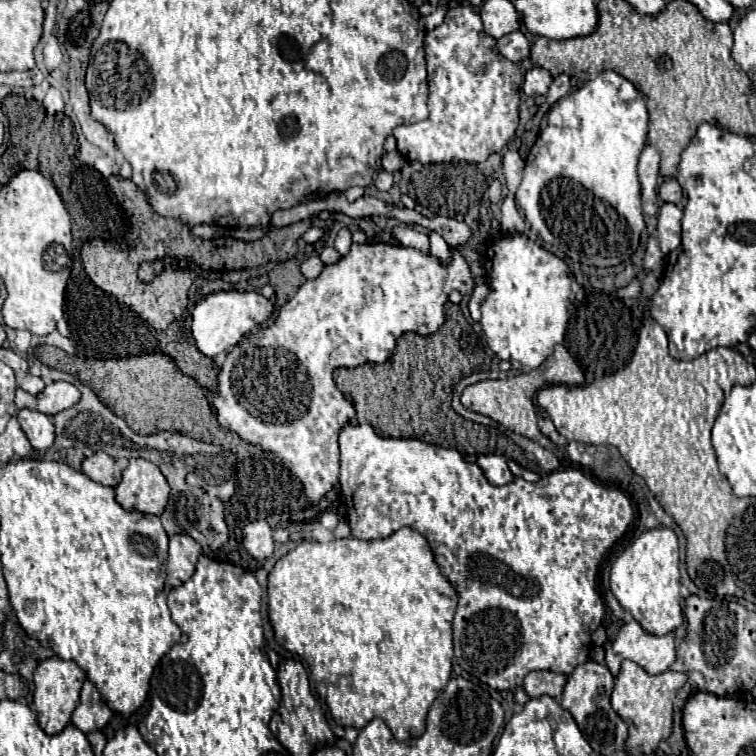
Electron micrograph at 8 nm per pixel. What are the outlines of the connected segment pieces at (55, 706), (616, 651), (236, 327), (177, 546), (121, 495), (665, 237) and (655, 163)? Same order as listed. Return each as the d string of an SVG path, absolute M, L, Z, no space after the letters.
M53 657L49 661L39 663L39 667L35 669L33 681L35 681L33 703L37 709L37 721L47 735L57 735L71 723L71 715L79 705L79 693L85 681L85 673L77 667L77 663Z
M637 621L625 623L605 655L605 663L613 675L619 673L623 659L631 659L647 673L659 675L675 661L675 635L667 633L657 637L643 631Z
M219 291L203 301L199 301L193 309L193 325L191 333L195 337L195 343L199 351L207 357L215 357L219 353L231 351L239 339L249 333L253 327L265 323L273 315L273 303L265 299L261 293L249 291L249 293L239 293L239 291Z
M173 535L169 539L167 557L167 591L183 585L195 573L197 559L201 555L201 545L189 535Z
M129 459L121 483L115 487L117 503L125 511L161 515L169 499L169 483L159 467L145 459Z
M665 203L659 211L657 239L665 255L681 245L681 219L683 219L683 211L675 203Z
M645 145L639 157L639 183L641 183L641 199L643 213L655 215L659 211L657 203L657 177L659 177L659 153L655 147Z

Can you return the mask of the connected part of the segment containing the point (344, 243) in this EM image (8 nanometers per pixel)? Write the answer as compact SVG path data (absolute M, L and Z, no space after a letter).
M341 229L337 233L337 239L335 239L335 249L341 253L341 257L345 257L349 253L349 247L351 247L351 231Z

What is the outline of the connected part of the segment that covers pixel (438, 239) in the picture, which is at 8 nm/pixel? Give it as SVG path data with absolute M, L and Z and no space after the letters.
M431 231L429 233L429 241L431 241L431 253L435 255L435 257L439 257L443 263L447 263L449 261L449 245L445 243L445 239L437 233L437 231Z

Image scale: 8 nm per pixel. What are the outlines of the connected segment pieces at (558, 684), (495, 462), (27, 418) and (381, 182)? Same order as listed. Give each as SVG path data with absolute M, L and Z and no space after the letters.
M533 671L525 677L523 689L529 697L541 697L551 695L553 699L561 699L563 689L567 683L567 675L553 673L553 671Z
M481 455L477 459L477 465L483 469L483 473L491 485L509 485L515 479L507 467L507 459L503 455Z
M21 409L17 413L17 419L19 419L19 425L25 431L27 439L31 441L33 449L45 451L55 443L55 425L49 415Z
M381 169L381 171L377 173L377 177L375 177L375 187L377 187L379 191L389 191L389 189L393 187L393 175L387 173L385 169Z

